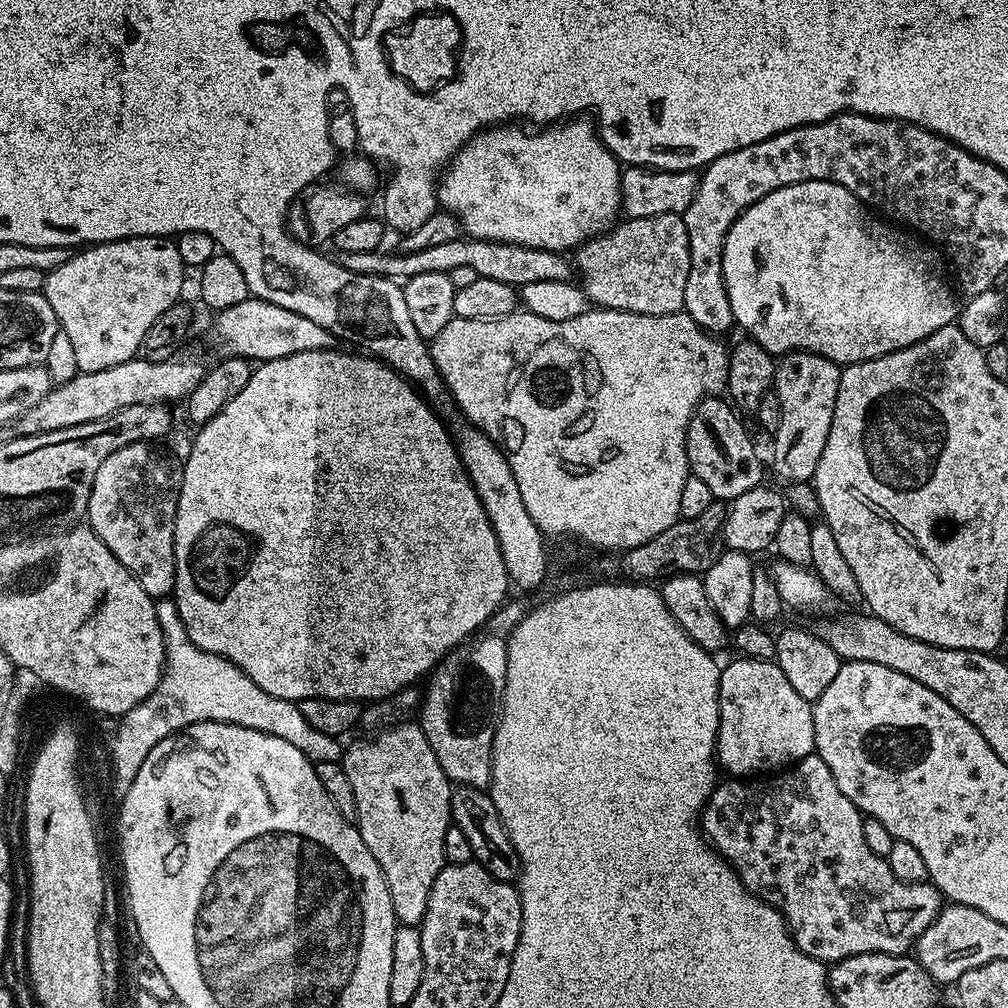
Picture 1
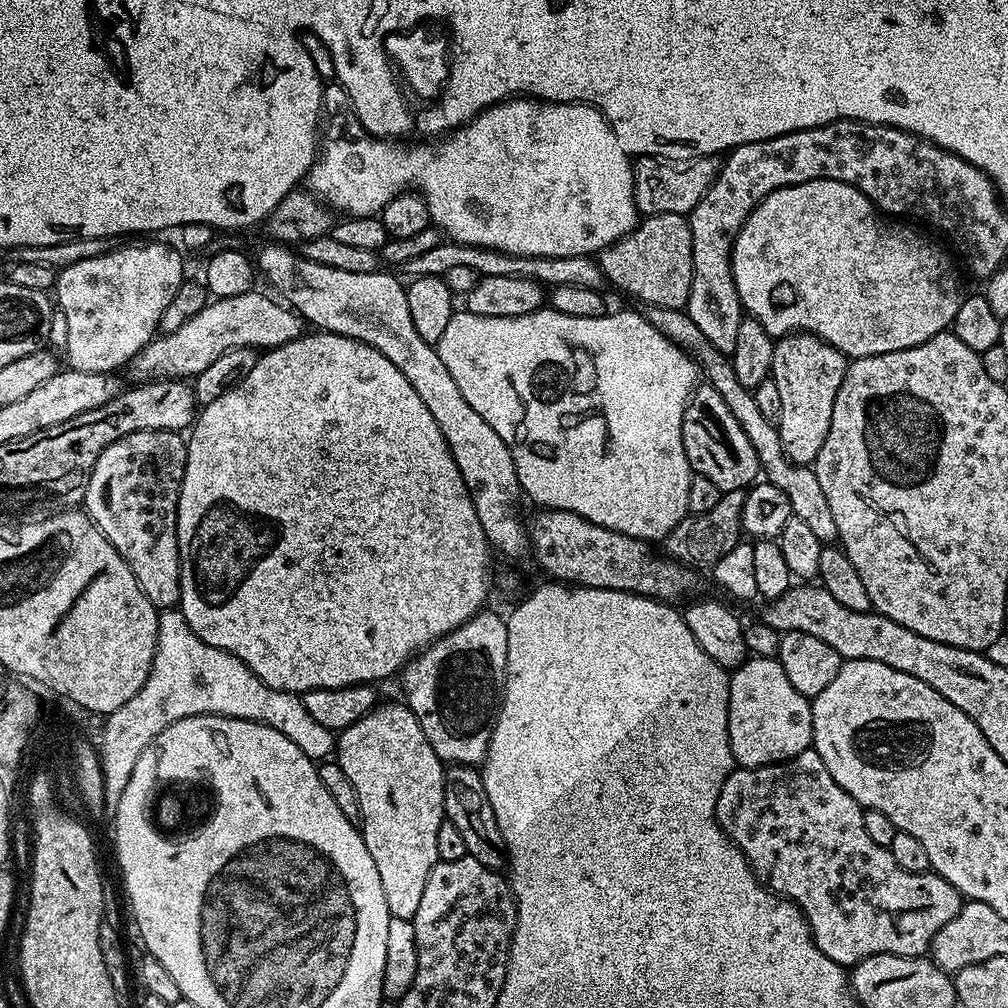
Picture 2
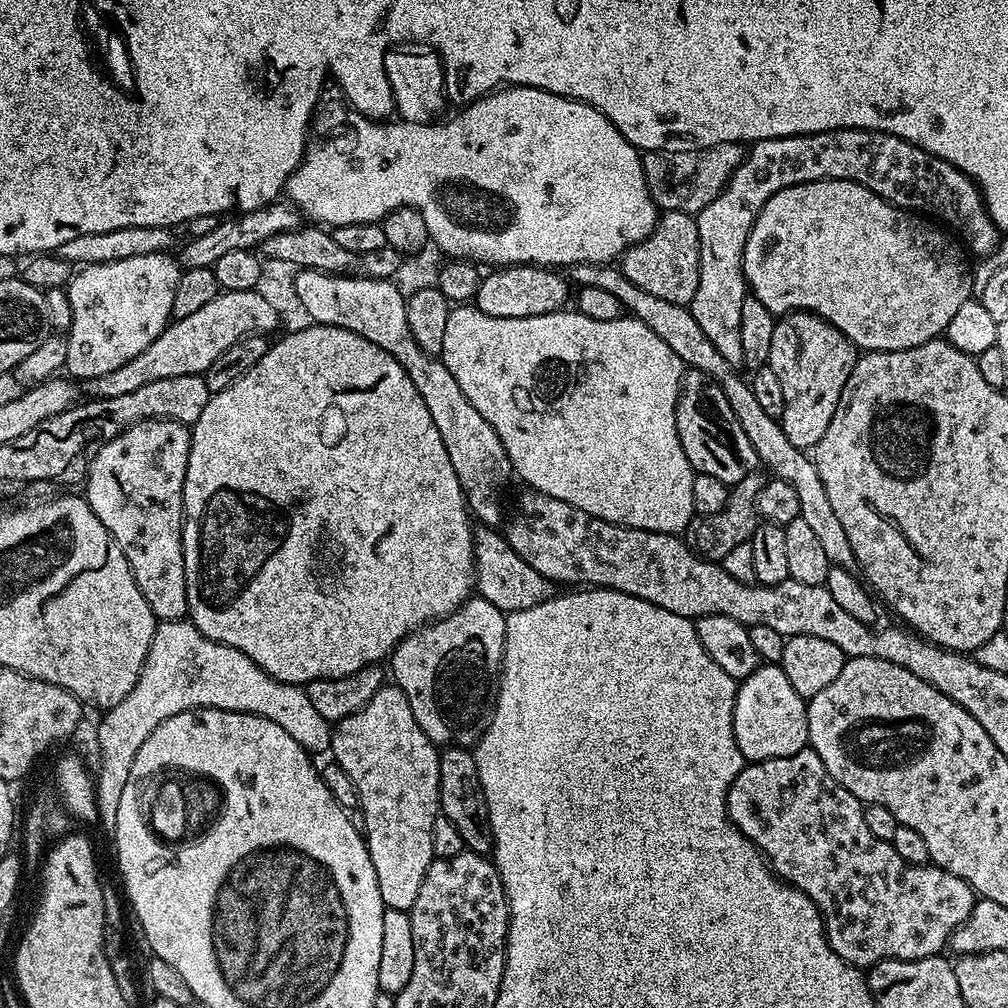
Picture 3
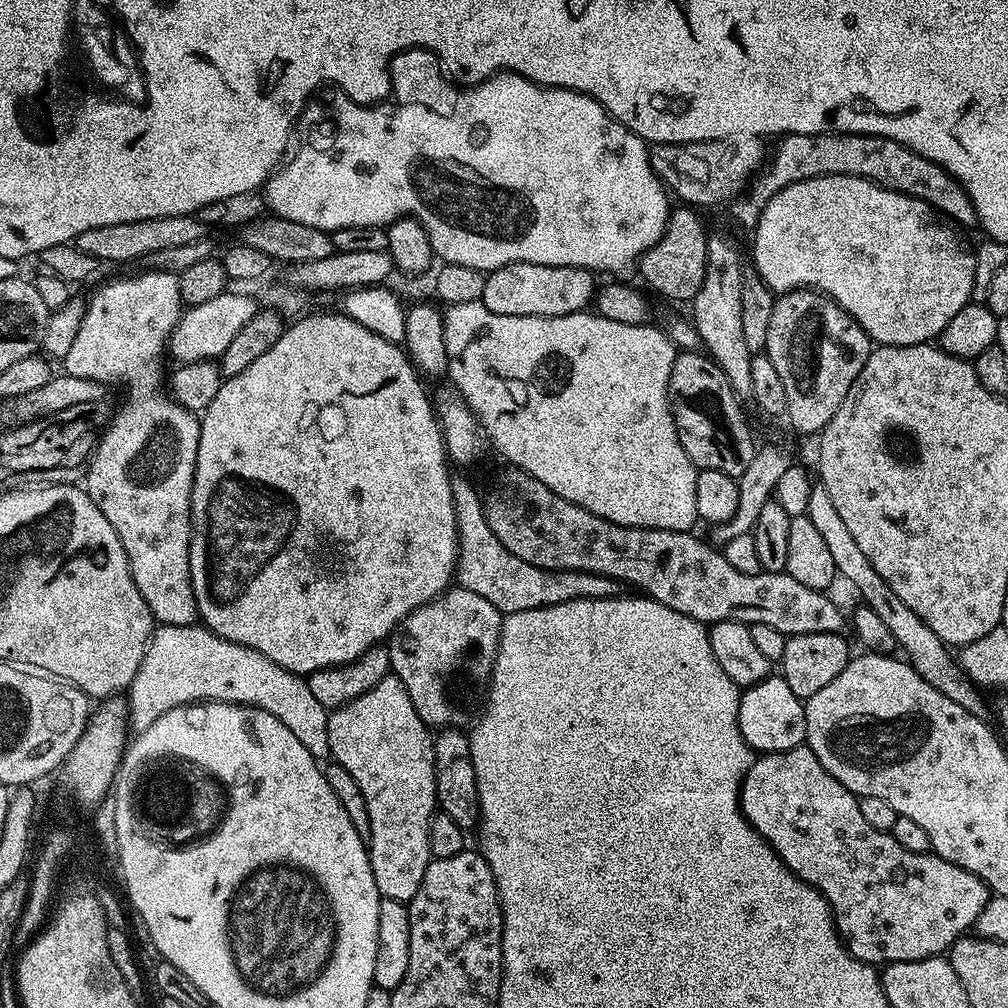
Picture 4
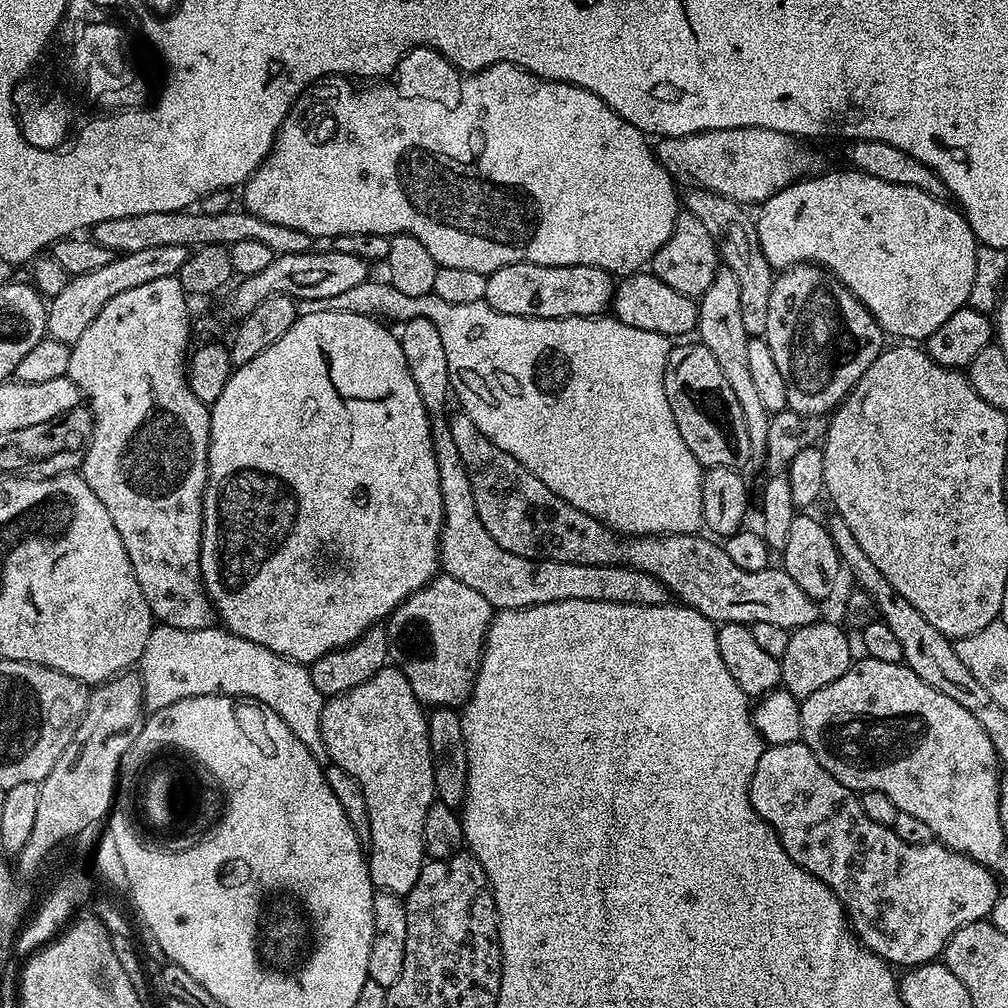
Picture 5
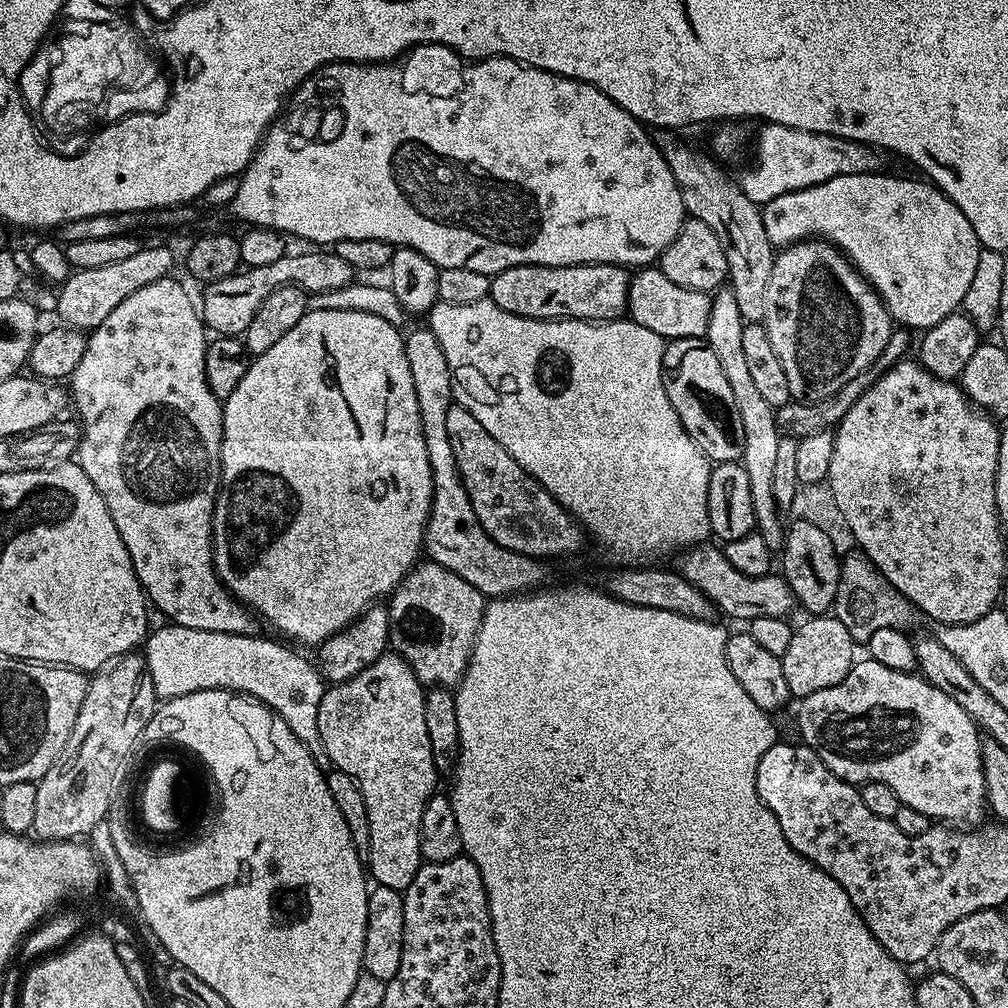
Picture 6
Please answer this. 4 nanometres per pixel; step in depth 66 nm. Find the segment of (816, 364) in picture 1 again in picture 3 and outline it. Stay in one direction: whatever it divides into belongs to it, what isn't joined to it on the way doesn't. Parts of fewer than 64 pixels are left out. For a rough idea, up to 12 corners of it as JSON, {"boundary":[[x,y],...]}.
{"boundary":[[813,312],[777,319],[767,367],[779,422],[815,449],[856,345]]}

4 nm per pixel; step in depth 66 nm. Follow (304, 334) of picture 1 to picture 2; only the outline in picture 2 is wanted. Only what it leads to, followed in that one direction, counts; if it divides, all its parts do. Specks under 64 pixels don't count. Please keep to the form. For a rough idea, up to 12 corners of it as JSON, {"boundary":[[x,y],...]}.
{"boundary":[[259,290],[213,299],[126,372],[184,380],[235,348],[294,342],[305,321]]}

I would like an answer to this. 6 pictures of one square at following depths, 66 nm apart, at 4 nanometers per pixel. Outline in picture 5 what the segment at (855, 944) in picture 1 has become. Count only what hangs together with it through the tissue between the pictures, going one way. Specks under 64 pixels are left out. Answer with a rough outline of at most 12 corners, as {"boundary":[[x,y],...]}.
{"boundary":[[803,742],[748,797],[889,965],[991,917],[996,873],[907,844]]}

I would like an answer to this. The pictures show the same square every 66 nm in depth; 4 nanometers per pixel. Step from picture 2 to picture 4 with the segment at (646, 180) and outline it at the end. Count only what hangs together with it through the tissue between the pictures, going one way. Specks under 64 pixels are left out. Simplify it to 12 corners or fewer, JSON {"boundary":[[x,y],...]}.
{"boundary":[[730,134],[653,144],[654,174],[705,210],[749,187],[765,141]]}

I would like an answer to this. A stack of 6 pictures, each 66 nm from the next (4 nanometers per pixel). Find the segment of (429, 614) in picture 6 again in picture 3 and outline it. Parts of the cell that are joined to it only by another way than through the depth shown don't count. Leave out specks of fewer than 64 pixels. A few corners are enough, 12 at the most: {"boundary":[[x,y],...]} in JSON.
{"boundary":[[478,594],[411,632],[390,676],[437,746],[490,726],[505,613]]}

